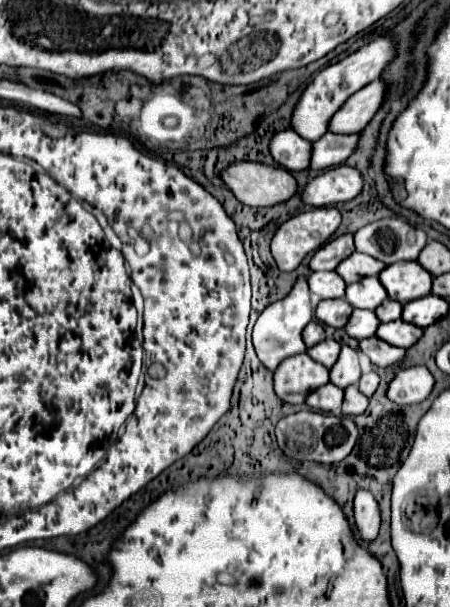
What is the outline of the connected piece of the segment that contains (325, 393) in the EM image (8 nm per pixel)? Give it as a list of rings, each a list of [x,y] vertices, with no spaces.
[[[327,383],[325,387],[319,387],[317,391],[313,391],[313,393],[307,397],[305,403],[307,403],[311,409],[315,409],[315,411],[339,415],[341,403],[343,403],[343,389],[335,387],[333,383]]]

